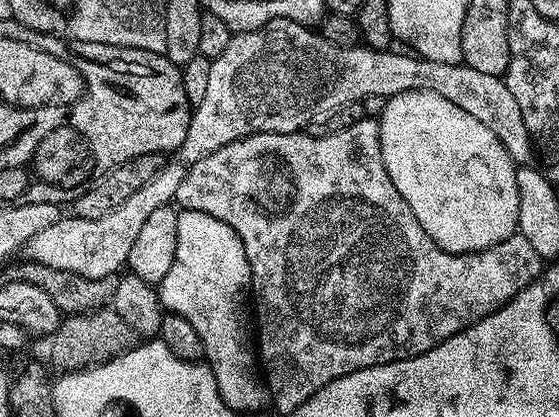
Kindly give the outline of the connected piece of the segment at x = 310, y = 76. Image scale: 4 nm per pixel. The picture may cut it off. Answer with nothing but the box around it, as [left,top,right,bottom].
[24,18,534,278]

